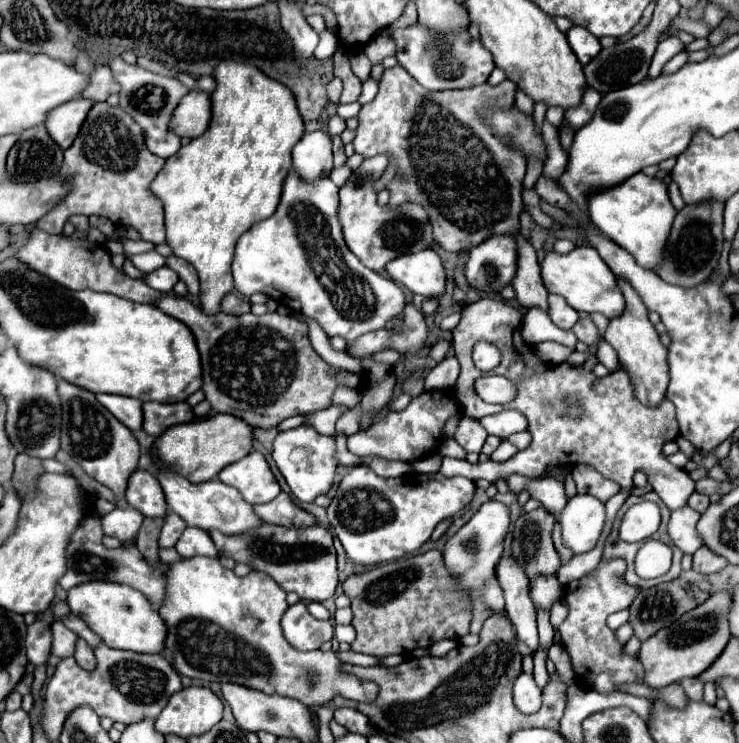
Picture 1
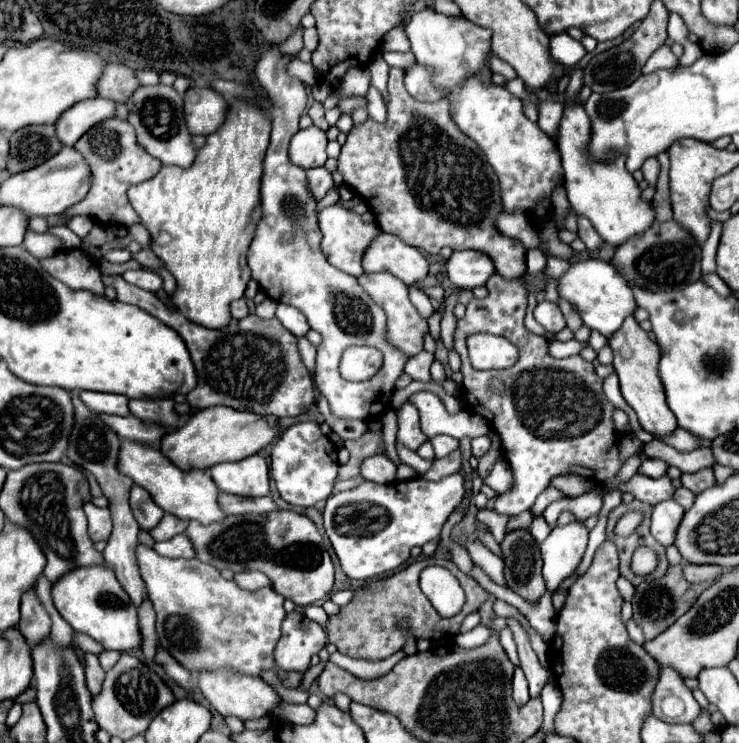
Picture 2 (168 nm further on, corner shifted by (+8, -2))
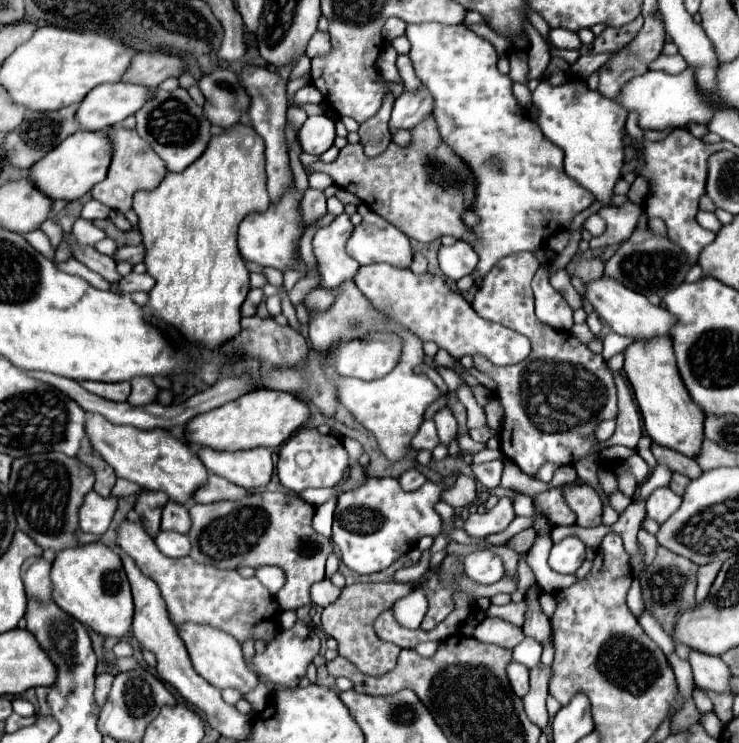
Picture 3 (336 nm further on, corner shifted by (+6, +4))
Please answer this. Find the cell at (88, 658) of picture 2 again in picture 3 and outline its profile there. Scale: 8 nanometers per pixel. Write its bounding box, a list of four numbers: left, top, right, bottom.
[94,672,112,708]

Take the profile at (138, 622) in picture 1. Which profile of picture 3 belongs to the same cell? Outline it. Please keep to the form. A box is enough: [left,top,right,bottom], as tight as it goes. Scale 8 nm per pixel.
[52,542,134,638]

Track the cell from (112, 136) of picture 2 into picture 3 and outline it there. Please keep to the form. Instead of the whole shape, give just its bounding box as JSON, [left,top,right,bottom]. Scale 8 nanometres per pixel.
[92,128,166,212]

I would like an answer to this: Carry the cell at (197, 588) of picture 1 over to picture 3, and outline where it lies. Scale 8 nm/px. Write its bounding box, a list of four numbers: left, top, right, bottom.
[116,520,282,642]

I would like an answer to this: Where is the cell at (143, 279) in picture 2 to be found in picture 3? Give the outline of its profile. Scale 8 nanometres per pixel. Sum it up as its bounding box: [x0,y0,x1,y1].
[110,272,154,296]

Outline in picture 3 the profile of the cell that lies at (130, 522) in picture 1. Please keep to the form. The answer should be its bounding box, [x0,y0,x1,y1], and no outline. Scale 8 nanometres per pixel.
[78,490,116,536]

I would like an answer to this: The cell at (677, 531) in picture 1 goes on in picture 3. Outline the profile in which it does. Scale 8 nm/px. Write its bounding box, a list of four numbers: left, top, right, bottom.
[646,488,682,522]

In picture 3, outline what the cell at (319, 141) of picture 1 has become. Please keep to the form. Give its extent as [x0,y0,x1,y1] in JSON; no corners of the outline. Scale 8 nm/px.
[298,114,336,156]

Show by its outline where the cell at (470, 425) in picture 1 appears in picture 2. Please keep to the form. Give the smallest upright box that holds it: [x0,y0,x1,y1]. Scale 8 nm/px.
[424,448,462,480]

